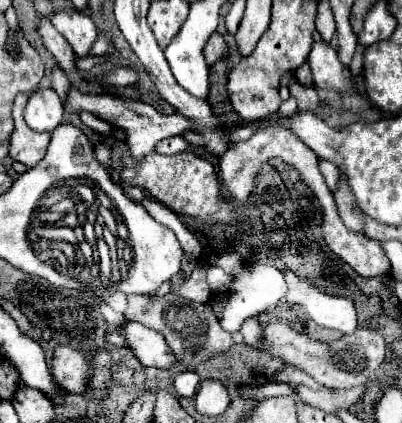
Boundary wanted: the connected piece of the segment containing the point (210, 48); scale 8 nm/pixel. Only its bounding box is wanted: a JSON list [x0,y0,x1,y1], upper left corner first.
[206,34,226,64]

